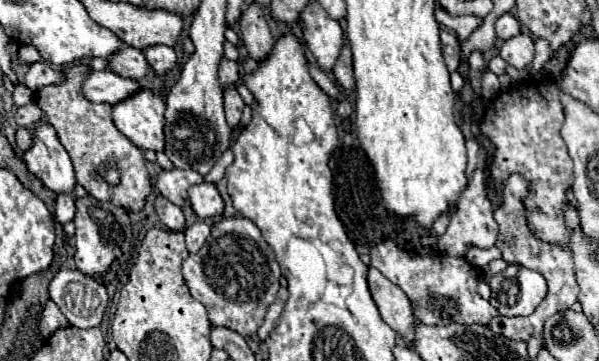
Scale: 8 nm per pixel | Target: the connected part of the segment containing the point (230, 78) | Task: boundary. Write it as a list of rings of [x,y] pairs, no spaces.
[[[223,58],[219,64],[219,82],[221,82],[221,86],[237,84],[239,82],[239,62]]]

